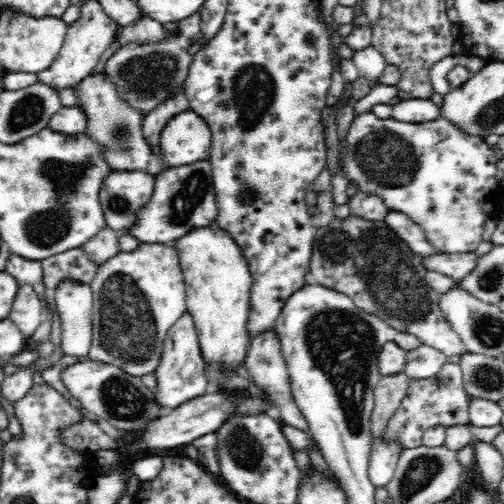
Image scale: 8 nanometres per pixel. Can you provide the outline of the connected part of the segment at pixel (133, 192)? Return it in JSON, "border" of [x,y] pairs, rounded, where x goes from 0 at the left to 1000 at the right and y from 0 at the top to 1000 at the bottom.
{"border":[[[228,337],[198,377],[198,399],[206,417],[210,448],[224,452],[236,466],[250,464],[270,448],[278,421],[294,407],[306,385],[308,349],[294,339]]]}

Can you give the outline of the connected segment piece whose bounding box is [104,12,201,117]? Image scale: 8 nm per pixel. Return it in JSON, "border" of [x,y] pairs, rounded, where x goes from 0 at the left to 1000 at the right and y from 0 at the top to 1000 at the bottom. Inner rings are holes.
{"border":[[[385,28],[379,36],[361,40],[351,58],[319,77],[290,81],[284,85],[244,83],[222,105],[206,127],[210,157],[222,165],[230,192],[246,200],[262,220],[290,232],[317,210],[351,190],[369,165],[371,147],[381,123],[381,107],[375,105],[385,77],[397,60],[397,34]]]}

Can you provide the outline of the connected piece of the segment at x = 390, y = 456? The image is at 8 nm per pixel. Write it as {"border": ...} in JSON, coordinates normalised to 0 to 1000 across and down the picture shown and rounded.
{"border":[[[750,877],[748,893],[734,905],[732,950],[748,968],[764,968],[782,948],[794,897],[802,893],[788,877]]]}

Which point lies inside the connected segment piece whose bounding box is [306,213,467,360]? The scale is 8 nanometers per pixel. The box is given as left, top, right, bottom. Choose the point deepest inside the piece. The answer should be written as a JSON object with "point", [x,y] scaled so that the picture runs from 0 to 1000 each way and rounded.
{"point":[726,518]}

